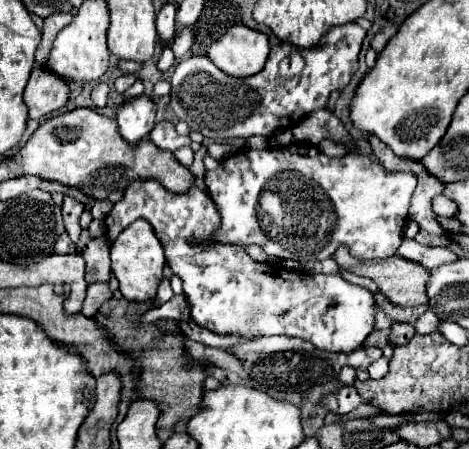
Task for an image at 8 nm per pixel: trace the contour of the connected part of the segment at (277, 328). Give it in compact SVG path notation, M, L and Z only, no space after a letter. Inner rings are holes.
M148 178L148 180L134 180L124 192L126 194L112 206L110 214L104 218L106 236L110 238L110 242L114 242L126 226L130 226L138 218L146 218L164 246L166 260L172 272L178 274L184 282L184 294L192 308L192 320L198 326L208 328L216 334L240 334L246 338L274 336L274 334L296 336L312 342L320 350L332 350L332 352L350 352L360 348L366 336L374 330L376 298L368 288L350 284L338 274L330 274L330 276L304 274L304 272L300 274L300 272L286 270L278 264L270 264L270 262L260 264L246 254L244 246L214 242L212 234L218 230L220 216L216 212L214 202L206 196L202 188L194 186L194 190L188 190L186 194L174 194L166 190L158 180ZM192 238L200 238L202 244L194 244Z

